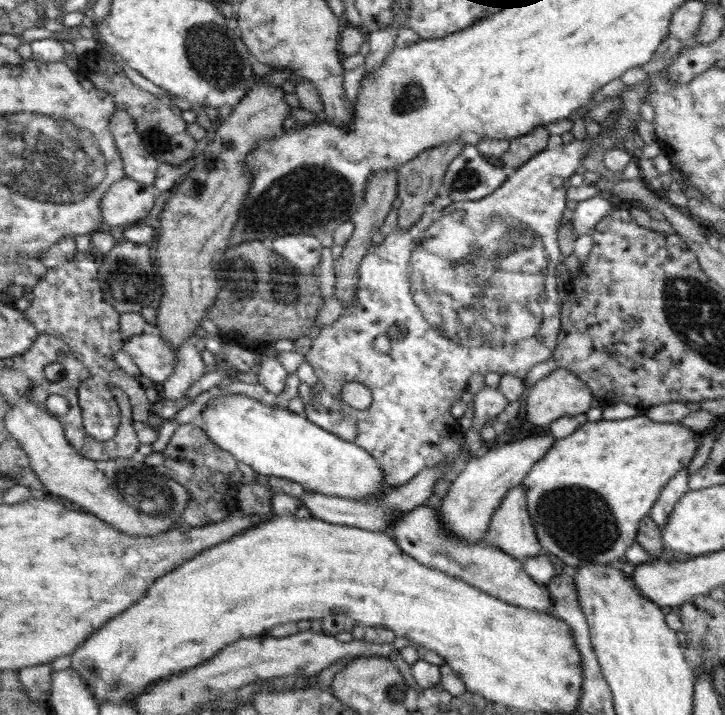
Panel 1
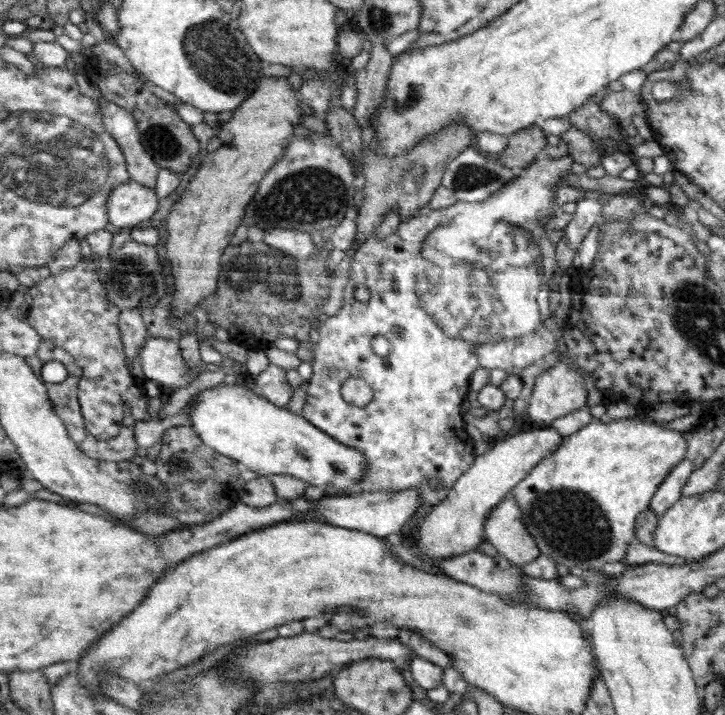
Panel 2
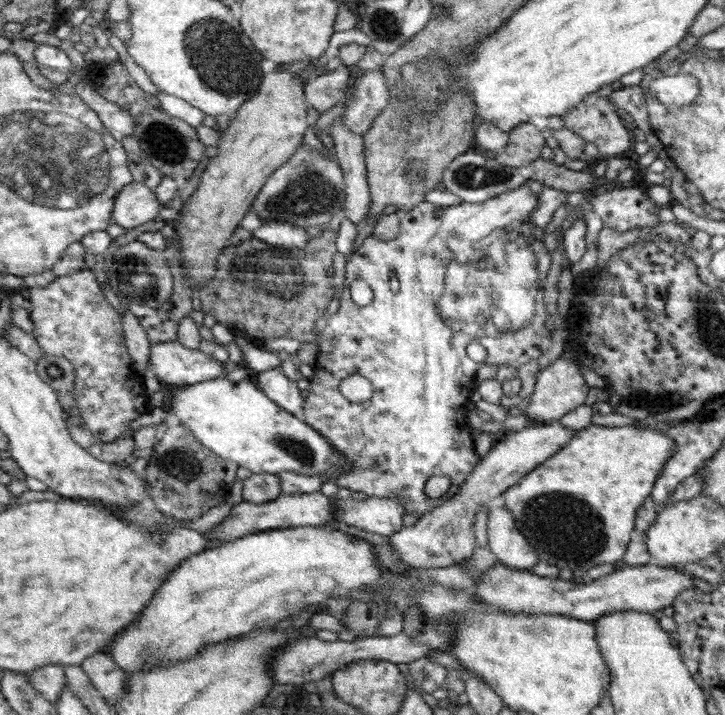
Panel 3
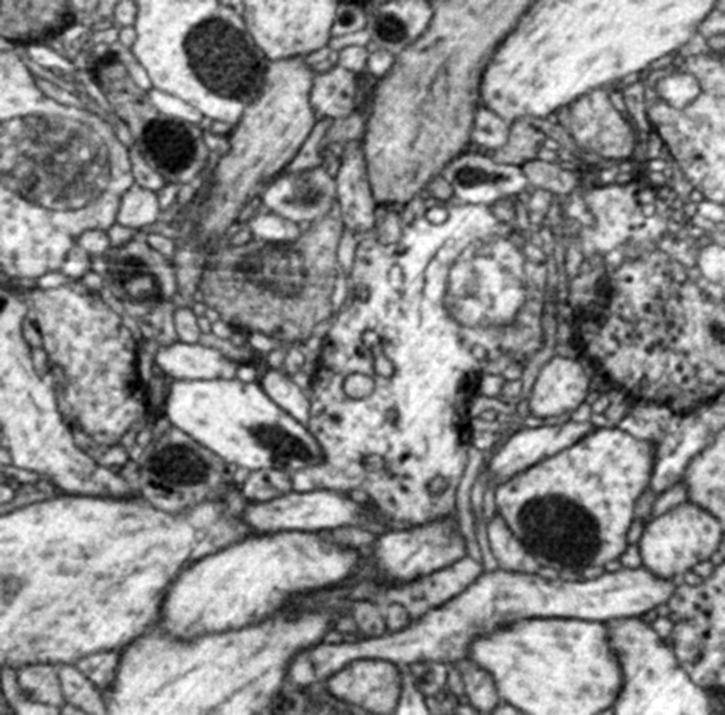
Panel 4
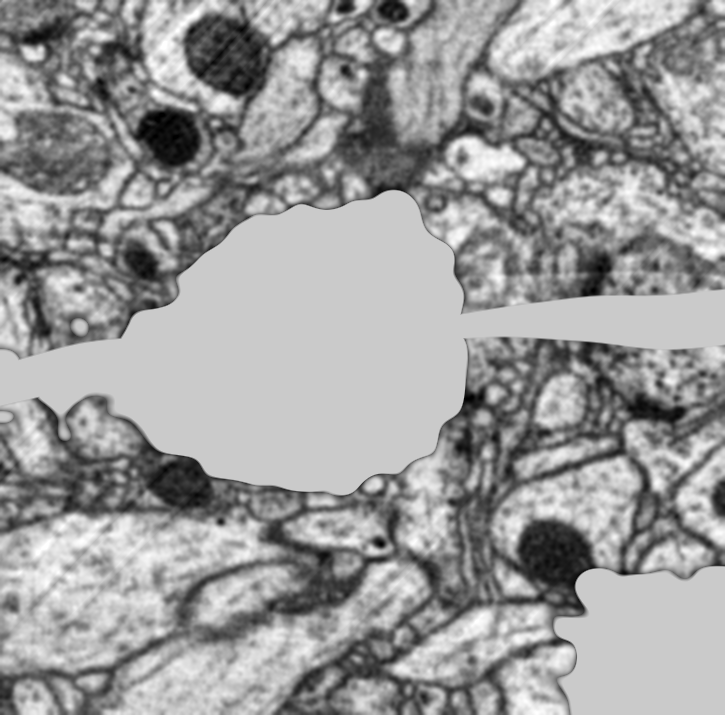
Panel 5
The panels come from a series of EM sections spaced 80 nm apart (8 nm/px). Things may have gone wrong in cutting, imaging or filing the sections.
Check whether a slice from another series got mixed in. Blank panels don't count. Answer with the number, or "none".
none

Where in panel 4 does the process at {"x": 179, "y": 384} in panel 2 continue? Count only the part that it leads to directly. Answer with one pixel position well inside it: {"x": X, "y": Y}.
{"x": 184, "y": 361}

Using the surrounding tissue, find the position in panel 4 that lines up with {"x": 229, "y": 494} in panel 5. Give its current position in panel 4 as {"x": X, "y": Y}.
{"x": 227, "y": 472}

